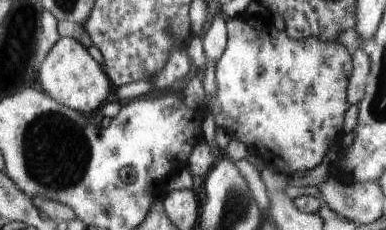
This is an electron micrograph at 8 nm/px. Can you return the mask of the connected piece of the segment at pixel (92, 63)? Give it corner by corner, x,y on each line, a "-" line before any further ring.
60,37
46,55
38,71
40,86
58,104
88,114
100,110
110,94
110,79
103,65
97,63
75,38

